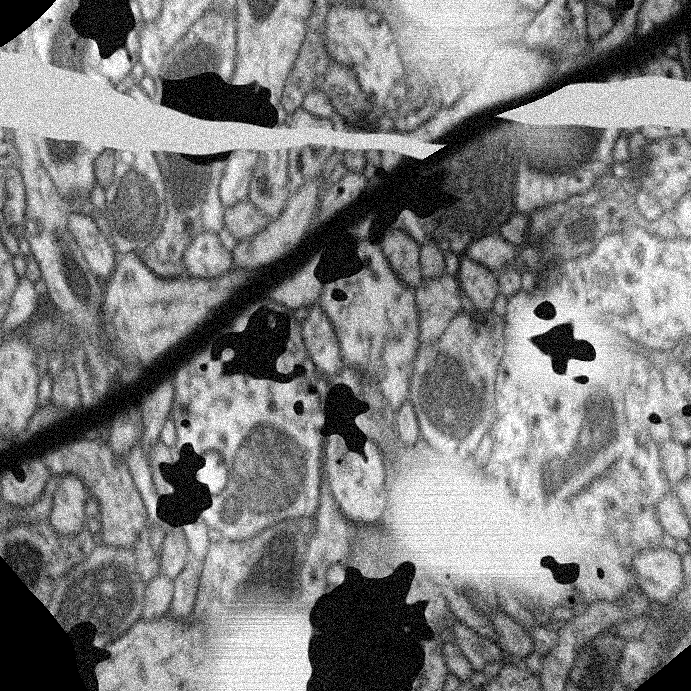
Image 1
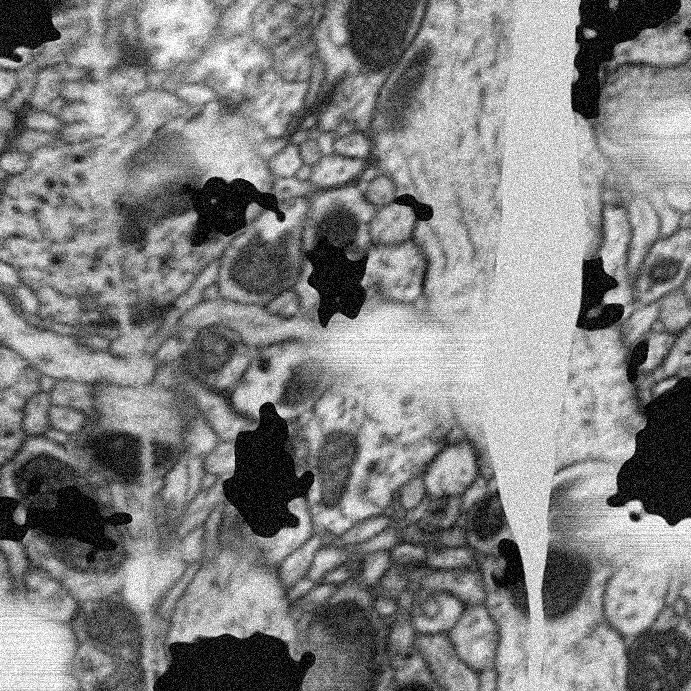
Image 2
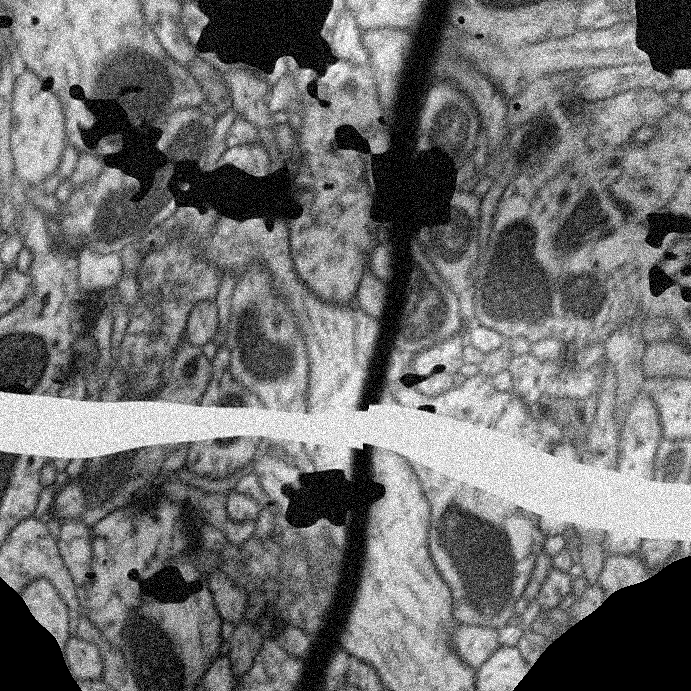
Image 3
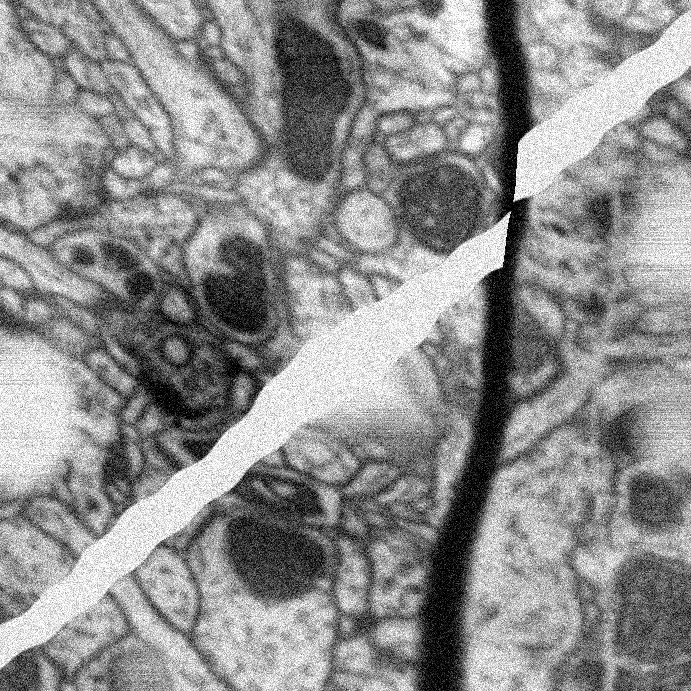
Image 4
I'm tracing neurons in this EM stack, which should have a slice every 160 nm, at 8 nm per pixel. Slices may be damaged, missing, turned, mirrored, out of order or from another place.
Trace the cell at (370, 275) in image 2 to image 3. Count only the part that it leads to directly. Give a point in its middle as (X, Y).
(372, 296)

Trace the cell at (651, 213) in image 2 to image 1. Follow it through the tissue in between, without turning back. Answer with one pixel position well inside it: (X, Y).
(285, 237)

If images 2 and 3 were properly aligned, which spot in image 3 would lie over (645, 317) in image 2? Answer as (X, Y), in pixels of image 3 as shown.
(220, 349)

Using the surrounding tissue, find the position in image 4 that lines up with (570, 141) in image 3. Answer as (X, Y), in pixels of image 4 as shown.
(611, 294)

